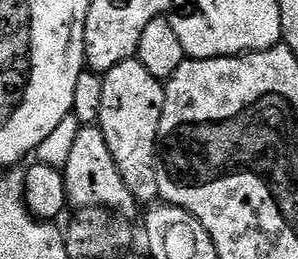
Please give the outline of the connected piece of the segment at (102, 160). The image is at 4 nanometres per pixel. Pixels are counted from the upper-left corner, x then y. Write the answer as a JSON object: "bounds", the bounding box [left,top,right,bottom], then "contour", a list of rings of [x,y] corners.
{"bounds":[64,126,140,221],"contour":[[[97,126],[79,127],[64,175],[66,198],[75,209],[109,208],[115,215],[129,221],[133,221],[134,215],[140,211],[138,201],[132,198],[132,190],[124,186],[124,178],[120,178],[120,170],[116,170],[116,162],[112,162],[112,150],[108,150],[108,142],[104,142],[102,129]]]}

